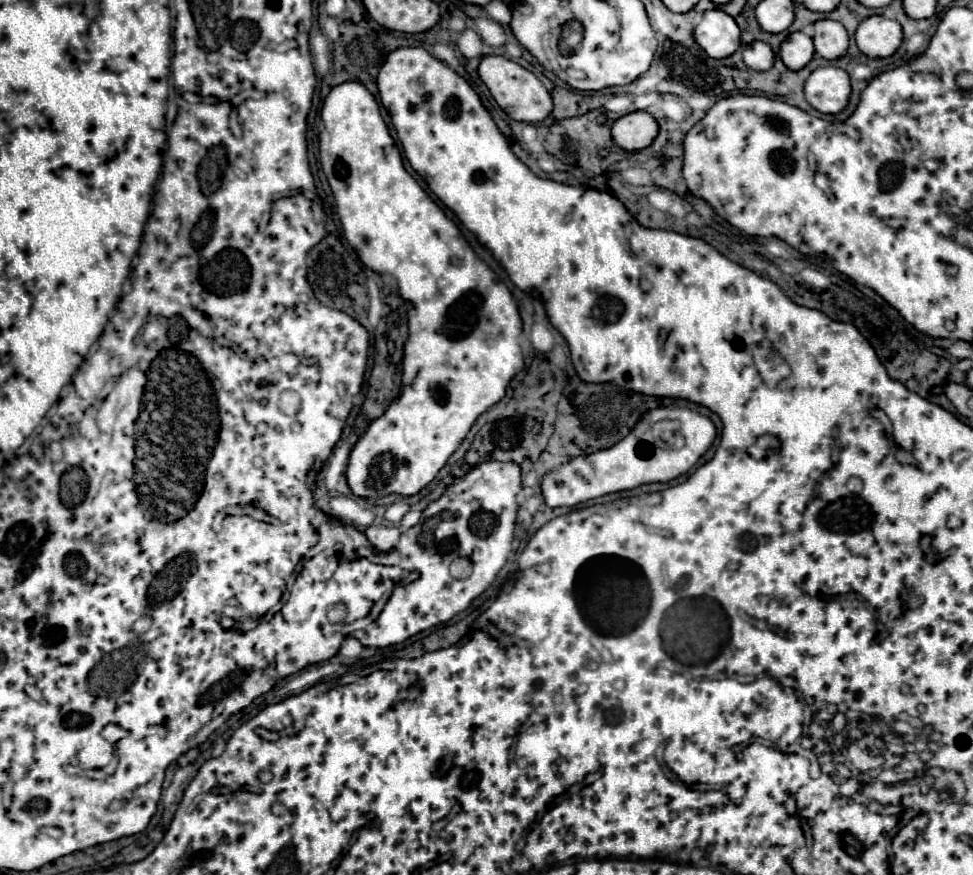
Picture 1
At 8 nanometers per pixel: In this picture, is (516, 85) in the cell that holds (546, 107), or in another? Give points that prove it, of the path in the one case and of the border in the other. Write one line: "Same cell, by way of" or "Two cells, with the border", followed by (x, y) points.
Same cell, by way of (536, 108)

